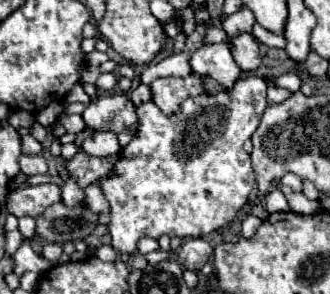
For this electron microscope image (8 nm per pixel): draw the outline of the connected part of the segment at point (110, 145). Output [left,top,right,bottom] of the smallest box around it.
[80,132,120,158]

